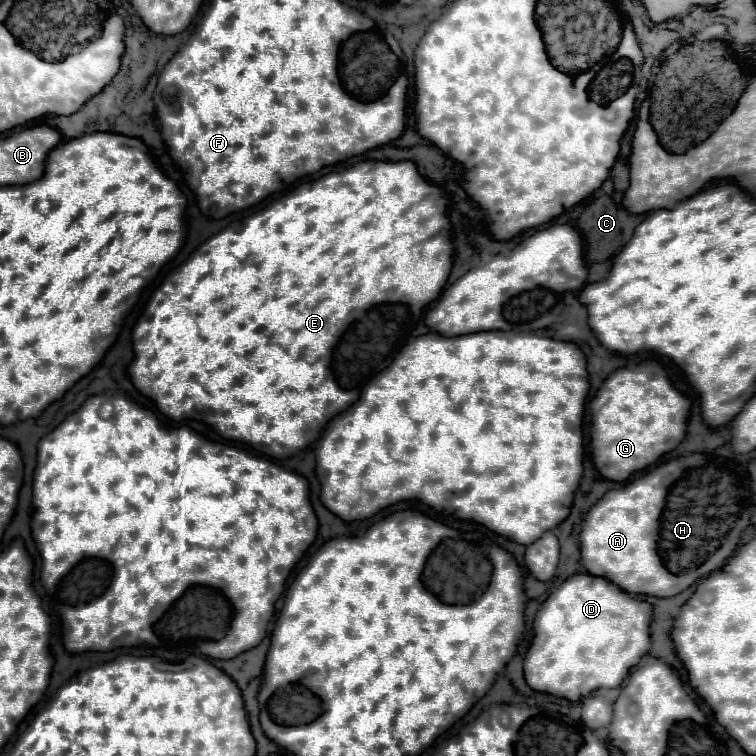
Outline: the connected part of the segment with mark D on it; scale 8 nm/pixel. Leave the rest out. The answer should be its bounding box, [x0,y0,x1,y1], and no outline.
[524,574,652,700]

